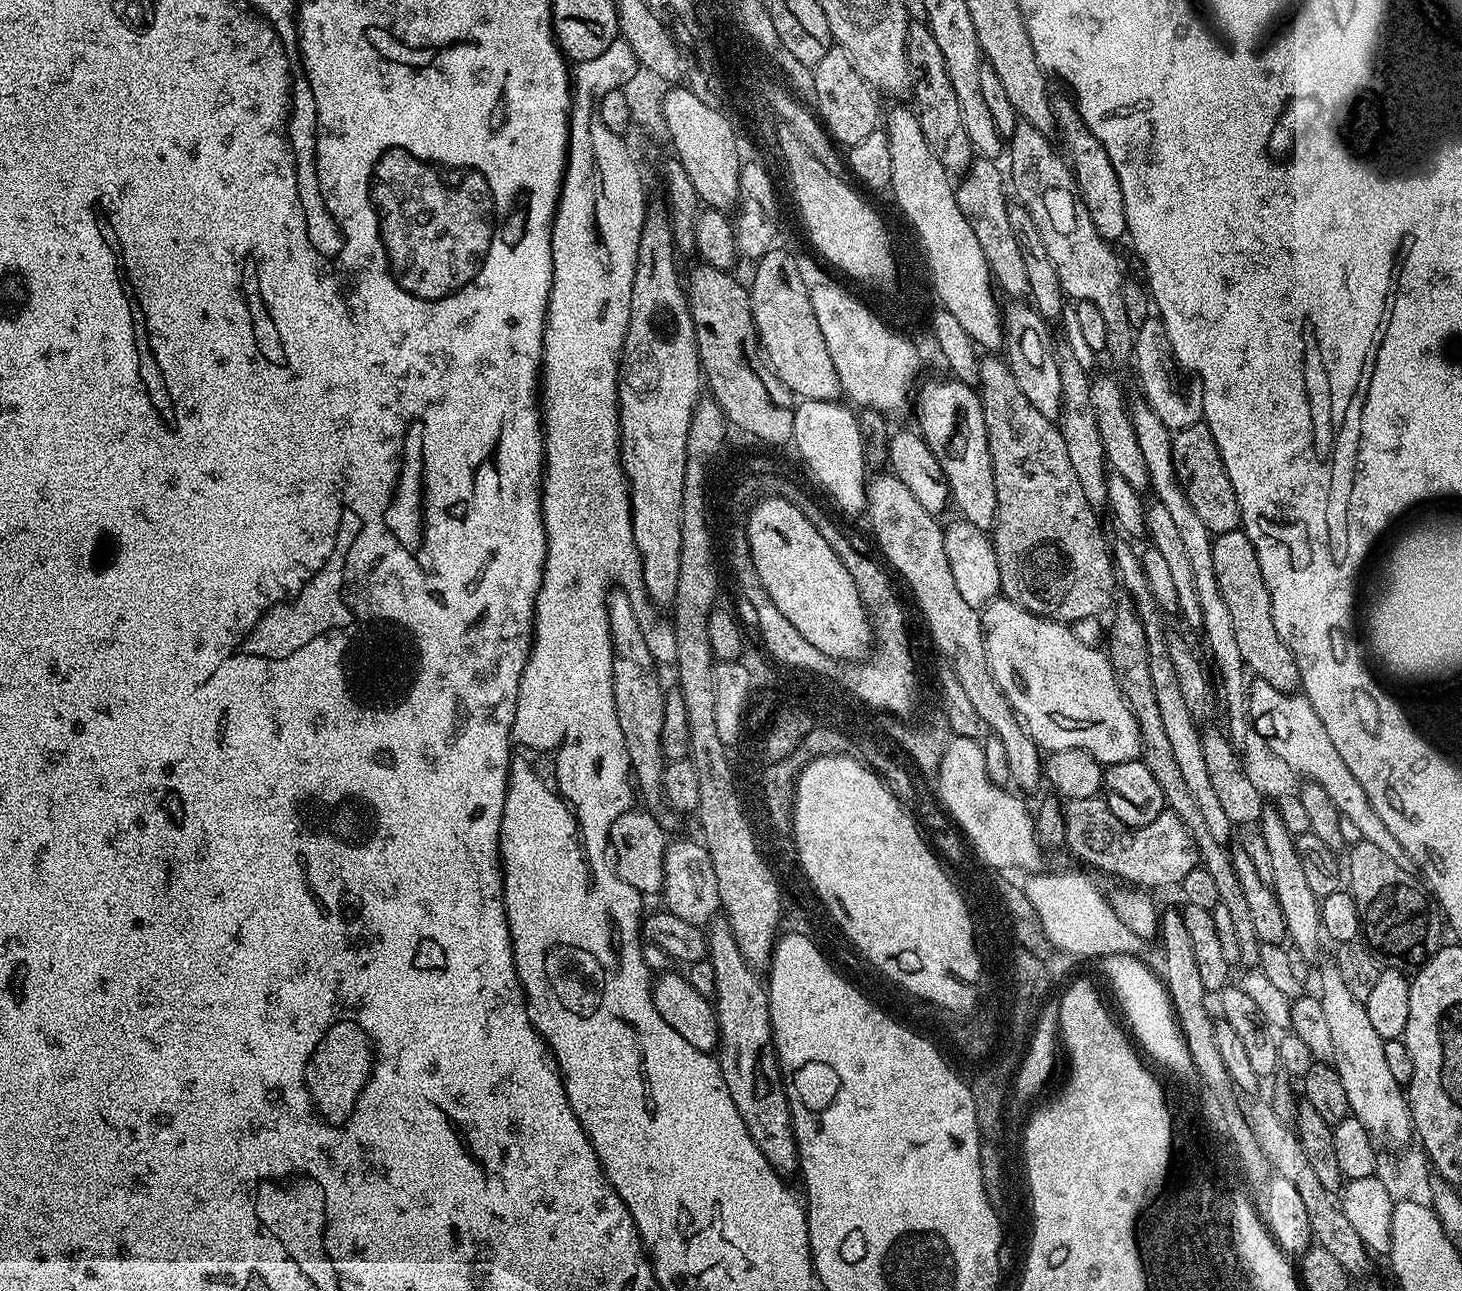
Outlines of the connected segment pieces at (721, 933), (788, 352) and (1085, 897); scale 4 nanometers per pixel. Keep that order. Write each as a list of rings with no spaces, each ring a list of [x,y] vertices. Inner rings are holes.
[[[727,922],[713,923],[707,929],[706,958],[714,966],[714,975],[718,977],[714,1007],[720,1031],[718,1059],[722,1078],[726,1082],[726,1090],[730,1090],[730,1098],[734,1098],[734,1106],[738,1106],[738,1114],[742,1114],[742,1122],[746,1122],[746,1130],[750,1130],[750,1138],[754,1138],[758,1150],[762,1150],[766,1162],[770,1162],[770,1166],[780,1176],[795,1177],[800,1171],[800,1155],[796,1149],[796,1135],[792,1129],[784,1078],[780,1074],[780,1059],[776,1057],[776,1043],[772,1041],[767,987],[761,979],[759,982],[756,978],[757,973],[748,965],[746,958],[742,958],[742,950],[738,950],[738,942],[734,942],[734,934]]]
[[[776,246],[755,261],[754,268],[756,273],[750,283],[752,317],[759,347],[766,353],[772,371],[792,391],[793,397],[801,401],[839,401],[842,389],[834,370],[834,358],[830,358],[826,338],[822,338],[822,326],[818,326],[818,318],[814,318],[810,284],[804,281],[799,262]]]
[[[1064,872],[1061,876],[1044,875],[1025,875],[1022,889],[1037,912],[1048,943],[1057,953],[1103,958],[1110,954],[1136,954],[1141,951],[1141,937],[1136,936],[1122,922],[1122,918],[1112,908],[1111,899],[1107,895],[1103,896],[1086,877],[1070,872]]]

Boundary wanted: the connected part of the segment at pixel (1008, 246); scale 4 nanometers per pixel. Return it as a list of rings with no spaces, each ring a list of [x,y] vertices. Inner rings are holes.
[[[983,158],[973,159],[972,165],[955,185],[958,210],[966,214],[970,226],[974,226],[974,234],[978,237],[978,246],[982,246],[982,254],[986,254],[988,268],[992,272],[993,281],[1001,293],[1006,292],[1010,298],[1024,298],[1029,295],[1029,275],[1026,274],[1025,261],[1018,248],[1014,230],[1010,228],[1007,218],[1009,198],[1004,197],[1006,180],[1000,177],[1001,165],[995,160]]]

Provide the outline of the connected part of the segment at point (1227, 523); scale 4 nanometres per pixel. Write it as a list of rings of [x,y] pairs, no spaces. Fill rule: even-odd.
[[[1195,422],[1177,431],[1172,437],[1172,457],[1174,474],[1186,498],[1190,498],[1190,506],[1194,506],[1194,514],[1202,518],[1206,530],[1216,536],[1237,531],[1241,527],[1238,498],[1234,494],[1230,474],[1226,474],[1226,466],[1222,462],[1218,442],[1214,442],[1214,434],[1210,434],[1207,424]]]

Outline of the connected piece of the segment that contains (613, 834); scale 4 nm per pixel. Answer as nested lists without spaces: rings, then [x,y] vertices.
[[[633,810],[622,814],[614,822],[614,826],[610,826],[608,835],[610,859],[618,878],[634,886],[634,890],[638,890],[641,897],[659,897],[664,890],[664,859],[670,837],[664,833],[667,832],[665,825],[661,824],[651,811],[643,811]]]

